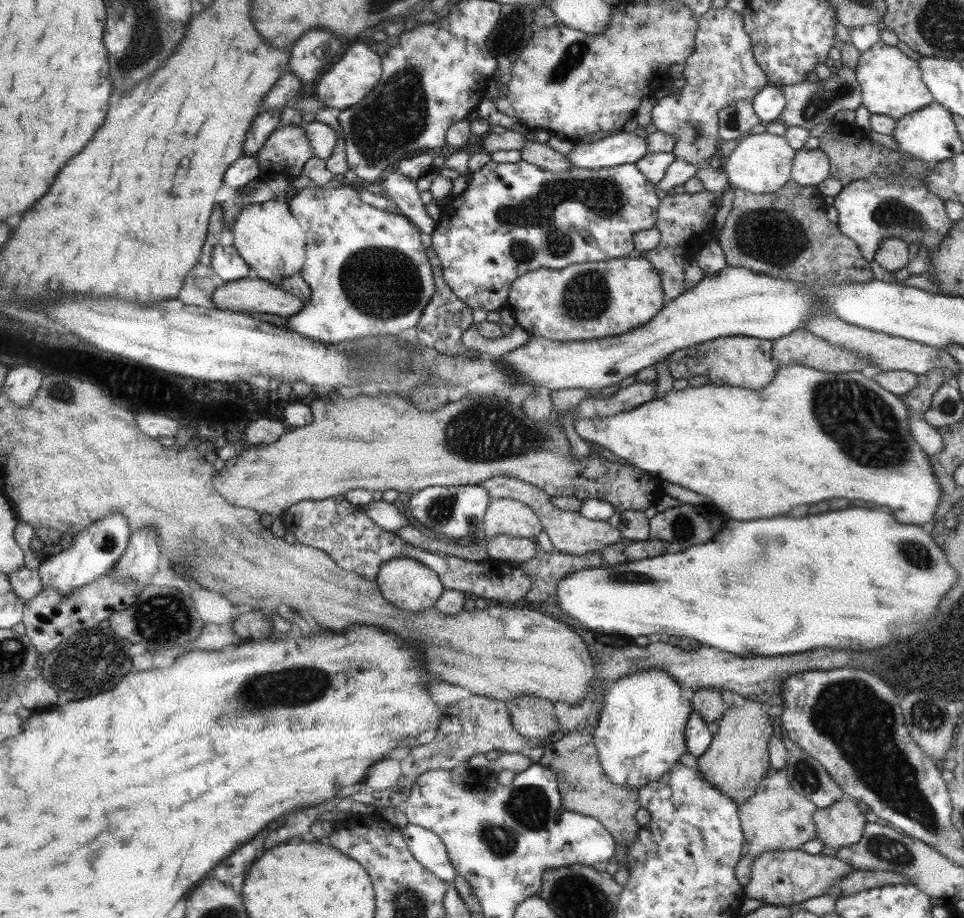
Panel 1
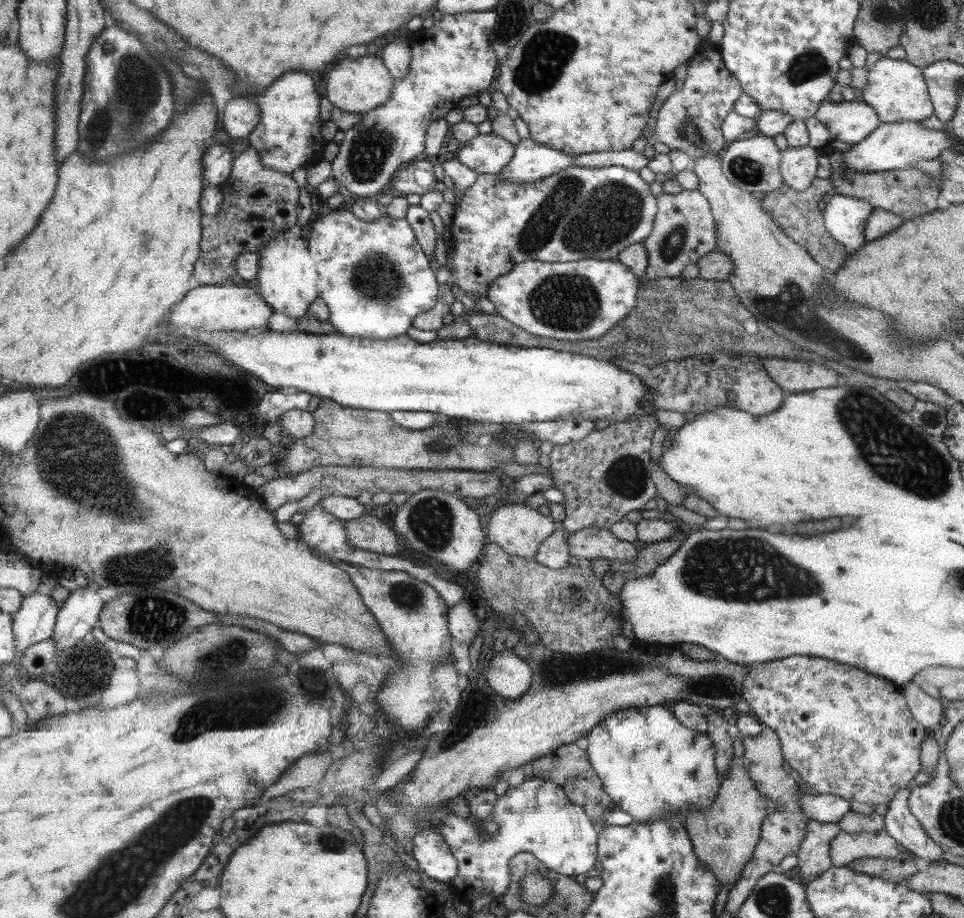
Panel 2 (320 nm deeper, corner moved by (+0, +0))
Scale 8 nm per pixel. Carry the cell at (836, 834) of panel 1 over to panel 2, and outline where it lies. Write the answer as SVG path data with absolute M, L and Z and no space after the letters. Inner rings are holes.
M808 821L807 831L795 854L801 886L811 883L818 875L832 867L828 844L838 832L839 828L836 824Z

